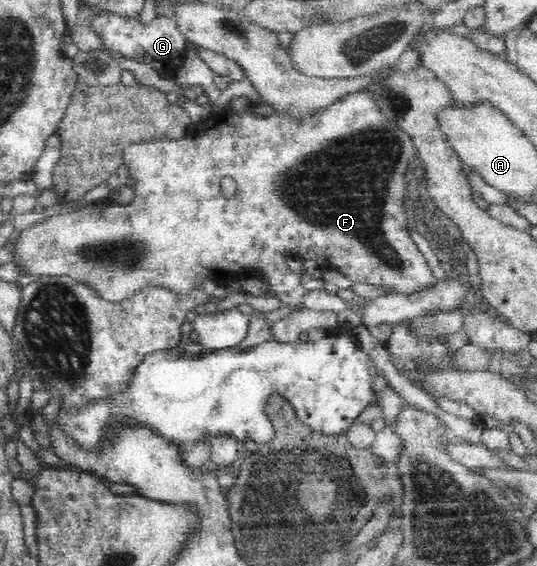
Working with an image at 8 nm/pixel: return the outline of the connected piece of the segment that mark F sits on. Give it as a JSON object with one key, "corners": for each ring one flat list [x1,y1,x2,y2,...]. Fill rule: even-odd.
{"corners":[[362,91,354,93,334,105,326,107,324,111,316,113,316,117,308,119,306,123,294,123,278,115,269,105,250,105,245,110,234,115,234,111,220,109,218,116,218,135,212,135,210,131,204,131,196,137,184,139,165,138,158,136,151,140,139,141,124,148,123,164,129,169,130,176,136,181,134,186,135,198,129,205,116,205,106,201,98,201,84,210,72,210,65,214,48,216,42,223,26,228,16,246,16,262,24,266,26,275,31,273,43,277,71,277,76,283,83,283,93,289,95,294,110,303,122,303,130,297,134,297,147,285,164,287,176,293,188,293,192,288,202,288,204,280,212,280,218,284,225,284,232,276,248,269,260,269,264,271,265,277,272,290,276,291,281,305,284,307,302,307,302,301,306,289,301,282,301,274,297,274,286,266,284,259,292,257,297,260,306,258,316,260,320,266,327,269,340,270,352,283,367,283,386,289,386,295,414,295,420,291,428,291,436,285,436,277,426,257,416,248,416,245,408,235,404,227,406,224,406,202,403,200,405,185,404,172,408,163,413,159,415,145,412,137,408,135,398,124,382,112,378,100,374,98,374,92],[228,175,237,183,237,192,233,199,226,200,220,194,220,179]]}

